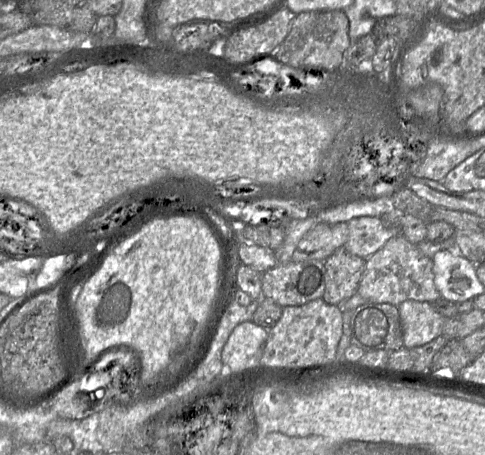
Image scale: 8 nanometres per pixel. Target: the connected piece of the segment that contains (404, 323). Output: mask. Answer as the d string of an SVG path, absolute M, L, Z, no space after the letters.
M406 300L398 305L398 309L404 347L419 347L442 335L446 318L432 303Z

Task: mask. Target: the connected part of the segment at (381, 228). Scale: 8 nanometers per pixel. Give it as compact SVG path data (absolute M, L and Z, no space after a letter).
M361 216L351 219L348 223L348 239L344 247L352 254L368 259L399 231L388 229L381 218Z

